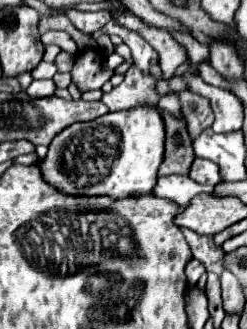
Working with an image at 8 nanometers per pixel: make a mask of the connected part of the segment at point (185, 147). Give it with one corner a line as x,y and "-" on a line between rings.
163,112
165,128
167,128
167,142
165,142
165,158
159,166
159,176
169,174
189,174
189,166
195,160
191,138
187,128
181,120
175,120
171,114

